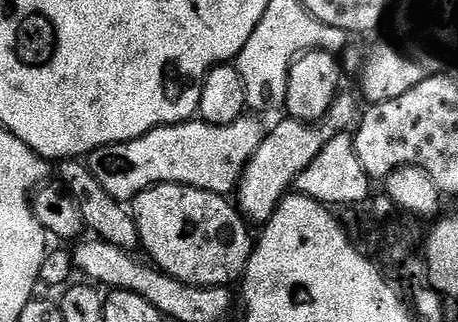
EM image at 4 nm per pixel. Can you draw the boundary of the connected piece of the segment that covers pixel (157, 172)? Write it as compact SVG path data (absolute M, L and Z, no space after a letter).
M243 116L227 126L212 126L201 120L178 122L174 126L161 126L127 142L114 142L110 146L101 146L99 150L94 150L89 154L85 159L85 164L100 184L100 188L104 188L108 196L112 196L123 204L133 203L134 198L140 192L153 186L163 186L166 182L230 196L237 191L238 181L242 179L244 168L264 137L263 127L258 127L253 120L255 121L253 117Z

